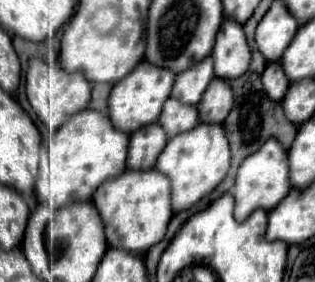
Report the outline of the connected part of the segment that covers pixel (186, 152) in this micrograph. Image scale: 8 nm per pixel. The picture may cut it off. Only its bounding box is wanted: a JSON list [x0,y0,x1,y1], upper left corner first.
[155,123,229,213]

